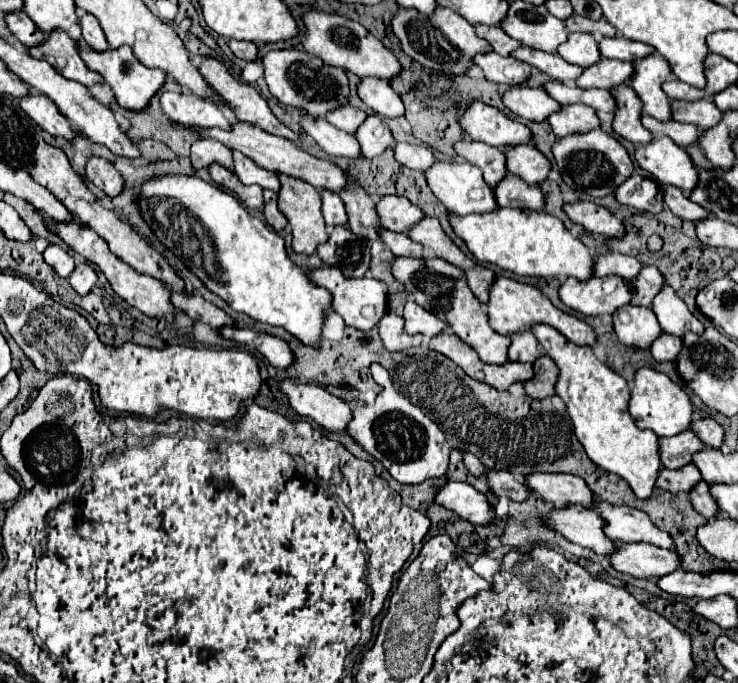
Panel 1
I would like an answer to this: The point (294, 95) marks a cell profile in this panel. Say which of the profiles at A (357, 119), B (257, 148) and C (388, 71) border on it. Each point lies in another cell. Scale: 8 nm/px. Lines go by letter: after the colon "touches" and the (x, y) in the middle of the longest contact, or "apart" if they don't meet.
A: touches (335, 109)
B: apart
C: touches (322, 59)

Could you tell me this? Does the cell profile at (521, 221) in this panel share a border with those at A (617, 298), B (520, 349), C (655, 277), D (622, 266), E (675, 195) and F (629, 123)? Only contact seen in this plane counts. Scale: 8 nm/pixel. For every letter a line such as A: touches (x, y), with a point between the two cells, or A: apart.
A: touches (578, 279)
B: apart
C: apart
D: touches (594, 265)
E: apart
F: apart

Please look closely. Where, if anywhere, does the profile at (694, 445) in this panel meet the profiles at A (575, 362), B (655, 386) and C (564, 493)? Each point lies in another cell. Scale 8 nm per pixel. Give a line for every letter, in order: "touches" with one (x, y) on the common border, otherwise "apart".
A: touches (658, 452)
B: touches (676, 434)
C: apart

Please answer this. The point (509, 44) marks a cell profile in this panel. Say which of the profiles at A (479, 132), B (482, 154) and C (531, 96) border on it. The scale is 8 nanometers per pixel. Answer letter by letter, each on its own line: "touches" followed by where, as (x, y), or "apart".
A: apart
B: apart
C: apart

